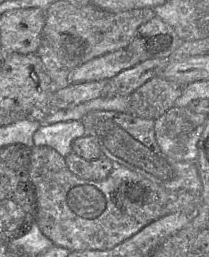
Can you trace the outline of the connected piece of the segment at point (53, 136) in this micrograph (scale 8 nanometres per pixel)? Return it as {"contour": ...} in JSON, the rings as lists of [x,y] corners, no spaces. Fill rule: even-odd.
{"contour":[[[81,121],[42,124],[33,135],[35,146],[47,146],[56,150],[64,158],[72,151],[72,142],[85,135]]]}

